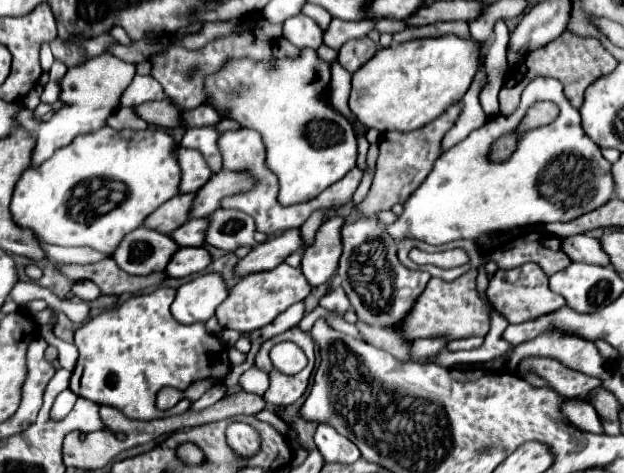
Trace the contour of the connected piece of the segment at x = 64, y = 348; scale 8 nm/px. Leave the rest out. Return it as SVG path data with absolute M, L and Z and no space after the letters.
M39 326L39 330L41 330L41 336L43 336L51 346L55 346L55 348L59 350L59 364L61 364L61 368L73 370L73 366L75 366L75 362L77 362L77 348L75 348L73 344L69 344L69 342L59 340L55 334L51 334L51 332L49 332L49 326Z

